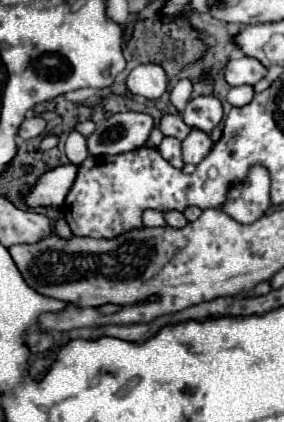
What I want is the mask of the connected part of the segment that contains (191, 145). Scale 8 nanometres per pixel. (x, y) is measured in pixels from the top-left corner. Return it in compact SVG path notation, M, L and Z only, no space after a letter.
M191 130L189 136L183 140L183 162L197 166L209 154L211 148L213 148L213 142L207 132Z

